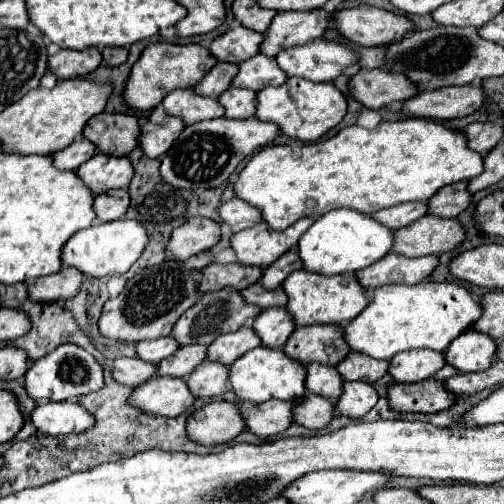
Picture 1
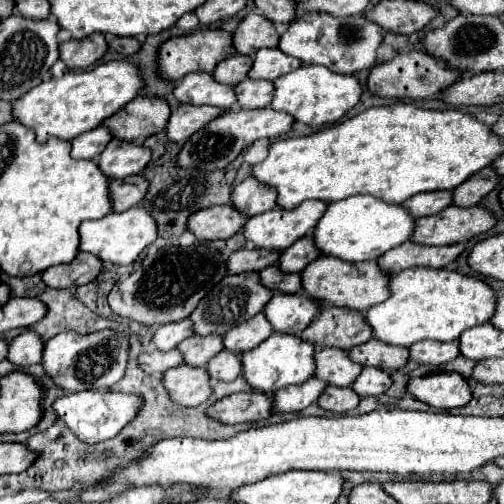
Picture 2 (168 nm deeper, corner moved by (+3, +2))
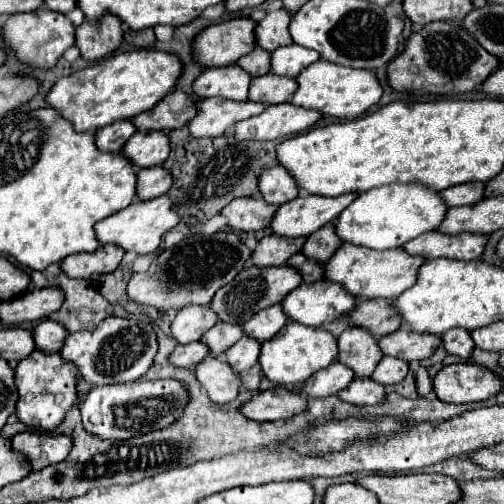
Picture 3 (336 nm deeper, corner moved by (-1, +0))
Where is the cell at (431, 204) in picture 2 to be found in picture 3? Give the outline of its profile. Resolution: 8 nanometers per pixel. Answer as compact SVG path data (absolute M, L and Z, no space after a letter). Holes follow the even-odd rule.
M460 184L460 186L452 186L440 192L442 202L452 208L452 206L468 206L468 204L476 204L476 200L482 200L482 192L484 192L484 184Z

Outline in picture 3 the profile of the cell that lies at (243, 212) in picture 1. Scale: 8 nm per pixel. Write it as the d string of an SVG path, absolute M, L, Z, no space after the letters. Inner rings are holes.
M274 166L262 172L260 176L260 196L268 204L286 204L298 196L296 184L292 184L292 176L284 172L284 168Z

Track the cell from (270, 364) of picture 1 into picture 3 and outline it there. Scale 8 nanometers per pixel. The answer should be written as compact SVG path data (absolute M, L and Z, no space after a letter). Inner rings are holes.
M288 322L278 336L262 342L258 362L262 366L264 378L280 386L288 386L288 384L306 382L314 372L330 366L336 360L336 354L338 354L336 338L328 330L320 330L320 328L314 330L314 328L304 328L296 322Z

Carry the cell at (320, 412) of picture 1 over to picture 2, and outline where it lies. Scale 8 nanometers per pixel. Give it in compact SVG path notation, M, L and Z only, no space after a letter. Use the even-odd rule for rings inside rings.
M328 386L326 392L318 398L318 404L324 410L330 412L348 412L354 410L360 402L360 396L348 386L348 388L336 388L336 386Z

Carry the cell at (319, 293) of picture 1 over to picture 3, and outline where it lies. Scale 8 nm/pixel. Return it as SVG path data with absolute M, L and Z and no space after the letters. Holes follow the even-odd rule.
M342 244L334 256L324 264L324 280L342 284L354 298L396 298L416 282L416 272L424 264L418 256L408 256L402 248L392 248L388 252L372 252L370 248L356 248L352 244Z

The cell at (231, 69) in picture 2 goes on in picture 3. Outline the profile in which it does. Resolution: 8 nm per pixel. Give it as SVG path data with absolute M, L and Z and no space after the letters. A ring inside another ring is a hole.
M256 46L250 54L242 56L236 64L240 64L240 68L244 68L244 72L248 72L252 78L256 78L256 76L264 76L264 74L268 74L270 54L264 52L260 46Z

